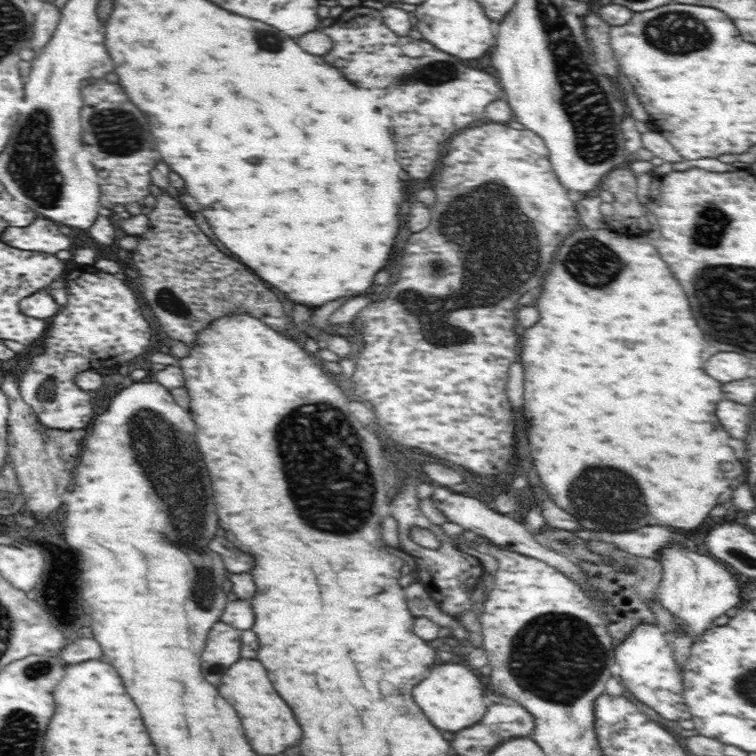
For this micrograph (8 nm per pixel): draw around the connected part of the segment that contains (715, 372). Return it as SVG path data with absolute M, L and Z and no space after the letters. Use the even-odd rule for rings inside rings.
M718 352L714 354L708 362L704 362L704 370L708 376L716 378L718 382L734 382L734 380L744 380L752 376L752 366L750 360L742 354L734 352Z

